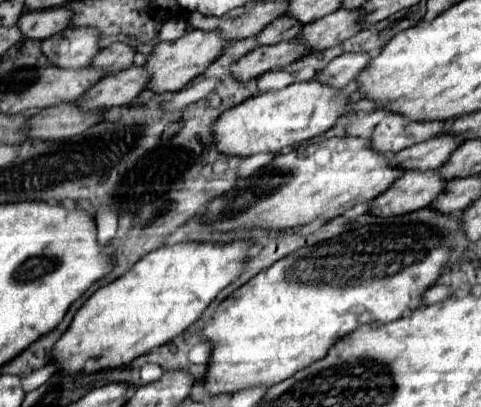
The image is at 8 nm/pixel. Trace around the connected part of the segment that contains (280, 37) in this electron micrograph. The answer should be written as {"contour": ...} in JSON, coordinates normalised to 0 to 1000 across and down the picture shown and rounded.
{"contour":[[[584,39],[576,49],[568,49],[538,88],[534,88],[534,108],[551,113],[551,108],[576,108],[576,103],[601,103],[609,98],[617,84],[626,79],[626,59],[601,39]]]}

